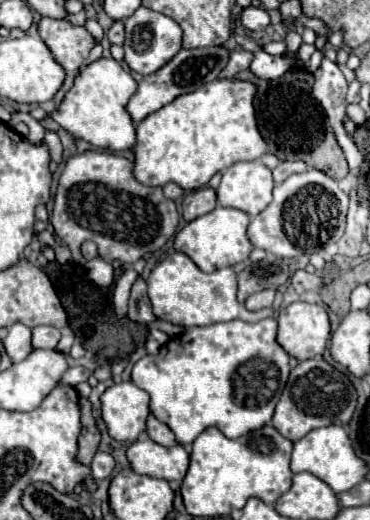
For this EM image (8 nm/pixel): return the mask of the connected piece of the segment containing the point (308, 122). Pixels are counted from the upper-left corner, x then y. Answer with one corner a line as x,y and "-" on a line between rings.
295,67
275,81
263,81
255,77
251,71
243,71
235,75
235,79
249,79
257,85
257,95
255,95
257,125
263,139
267,141
269,153
275,153
279,159
289,159
289,161
301,159
309,167
319,169
333,179
343,179
349,173
349,165
345,161
339,143
335,141
333,129
323,109
319,109
317,101
311,97
313,75
307,73
307,69

